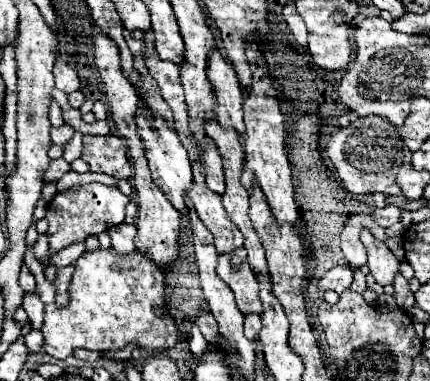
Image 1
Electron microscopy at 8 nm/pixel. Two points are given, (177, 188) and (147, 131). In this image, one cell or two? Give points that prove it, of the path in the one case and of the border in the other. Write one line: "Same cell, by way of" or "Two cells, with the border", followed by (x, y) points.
Same cell, by way of (162, 160)

